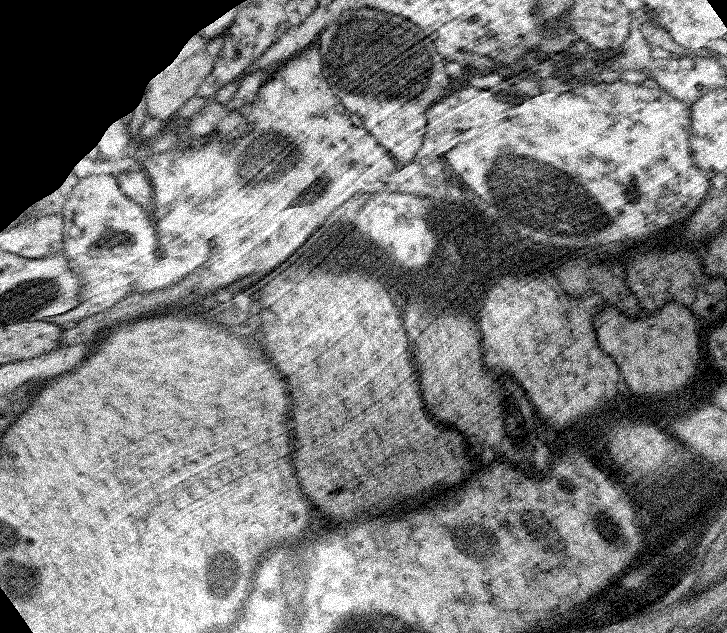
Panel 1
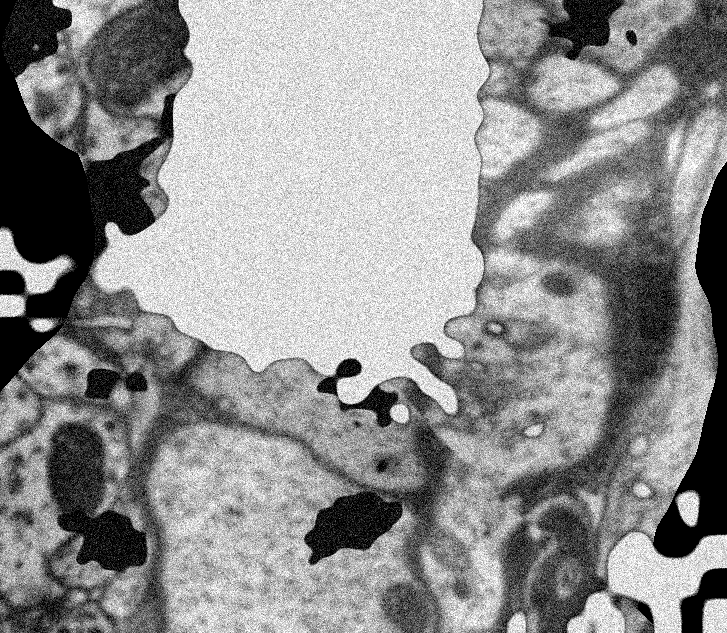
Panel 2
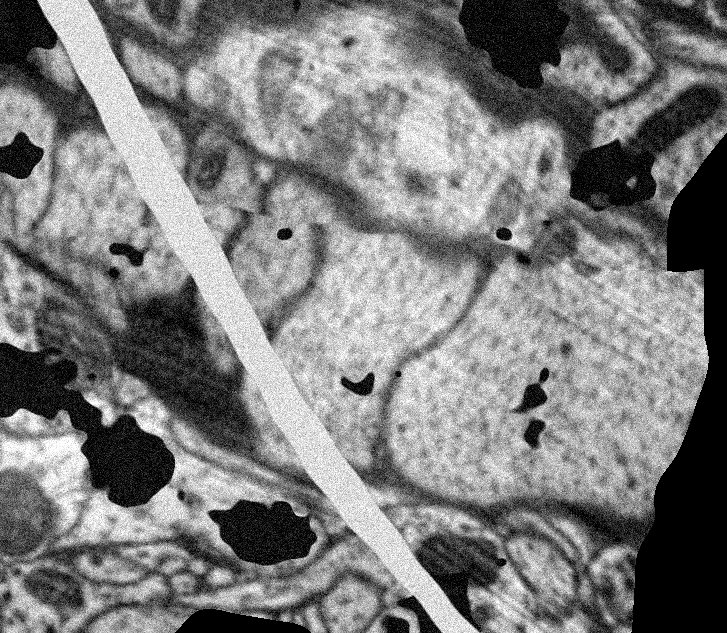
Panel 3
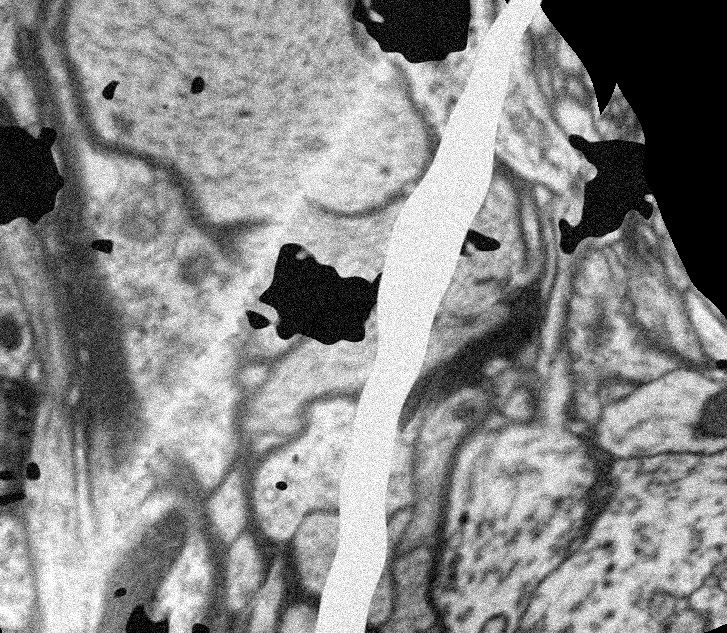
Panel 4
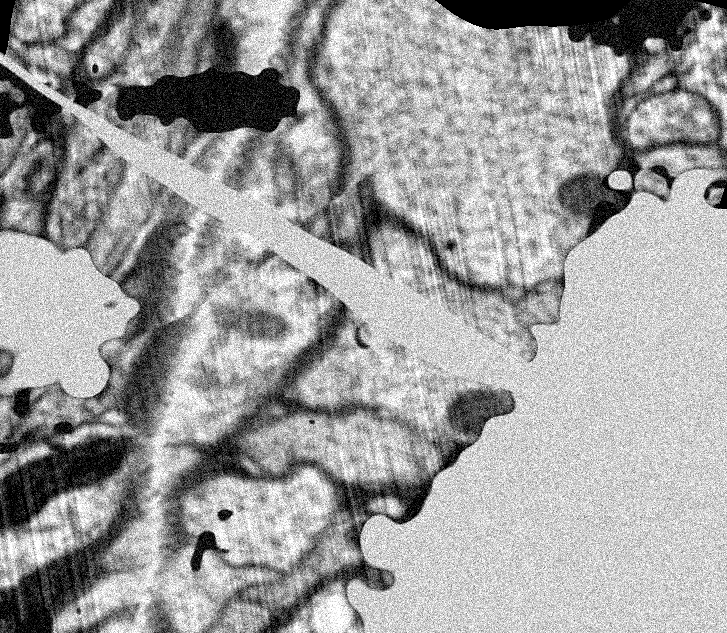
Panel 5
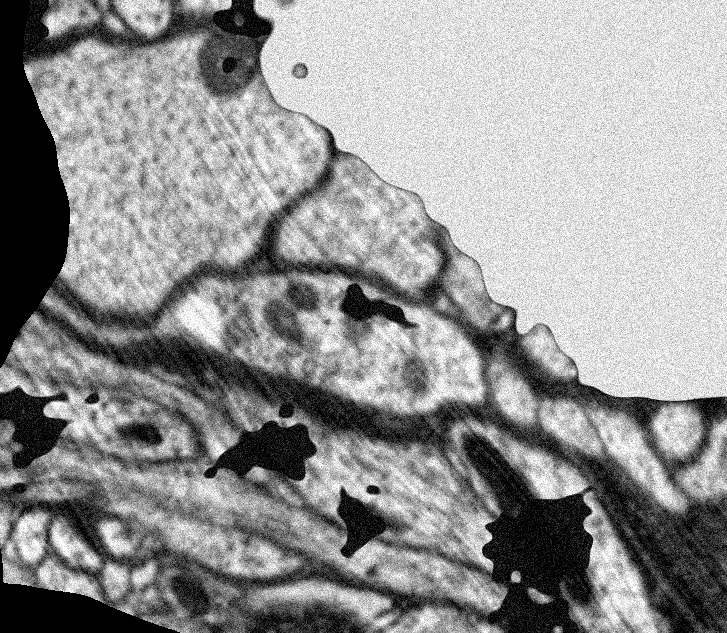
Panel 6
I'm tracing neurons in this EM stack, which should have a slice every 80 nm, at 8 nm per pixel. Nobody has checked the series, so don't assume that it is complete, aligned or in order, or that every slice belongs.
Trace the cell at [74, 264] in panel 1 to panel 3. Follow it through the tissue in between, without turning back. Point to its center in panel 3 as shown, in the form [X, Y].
[349, 606]

